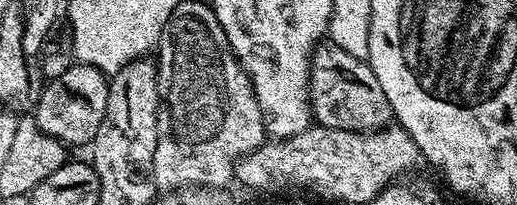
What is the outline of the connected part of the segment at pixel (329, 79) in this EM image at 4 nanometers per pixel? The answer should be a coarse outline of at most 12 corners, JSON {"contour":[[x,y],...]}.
{"contour":[[329,42],[310,57],[310,114],[375,132],[392,120],[369,63]]}

